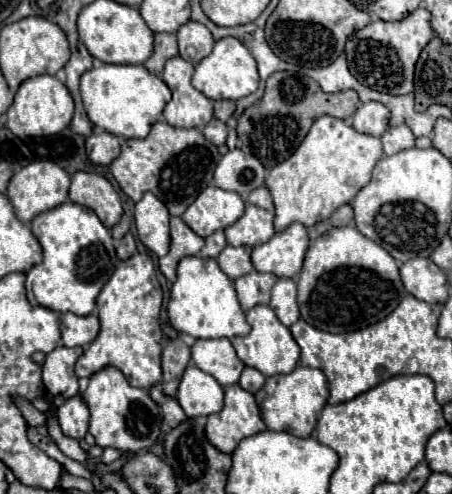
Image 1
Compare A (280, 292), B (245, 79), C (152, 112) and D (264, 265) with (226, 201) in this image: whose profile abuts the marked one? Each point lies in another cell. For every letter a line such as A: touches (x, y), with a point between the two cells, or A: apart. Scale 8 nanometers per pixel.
A: apart
B: apart
C: apart
D: apart

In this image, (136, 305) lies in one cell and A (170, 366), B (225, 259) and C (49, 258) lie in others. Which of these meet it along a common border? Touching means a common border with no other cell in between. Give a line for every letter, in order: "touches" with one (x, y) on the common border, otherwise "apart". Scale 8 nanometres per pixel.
A: touches (161, 363)
B: apart
C: touches (104, 285)

